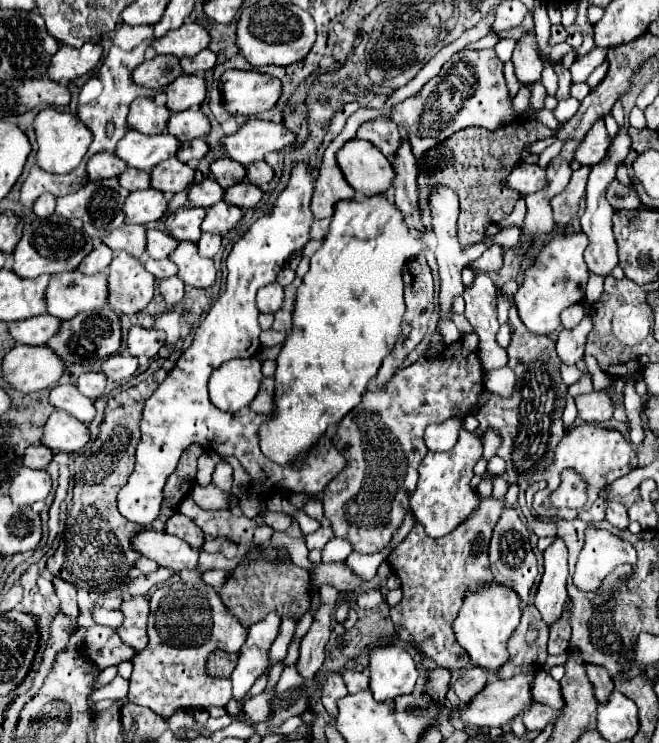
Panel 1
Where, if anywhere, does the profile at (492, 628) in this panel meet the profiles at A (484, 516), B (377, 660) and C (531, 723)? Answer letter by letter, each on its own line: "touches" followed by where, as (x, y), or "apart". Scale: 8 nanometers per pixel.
A: touches (457, 615)
B: apart
C: apart

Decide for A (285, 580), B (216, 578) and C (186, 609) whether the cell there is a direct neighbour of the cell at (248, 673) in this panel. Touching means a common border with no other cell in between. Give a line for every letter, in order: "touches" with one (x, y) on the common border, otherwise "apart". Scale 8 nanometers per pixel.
A: touches (265, 615)
B: apart
C: touches (244, 640)

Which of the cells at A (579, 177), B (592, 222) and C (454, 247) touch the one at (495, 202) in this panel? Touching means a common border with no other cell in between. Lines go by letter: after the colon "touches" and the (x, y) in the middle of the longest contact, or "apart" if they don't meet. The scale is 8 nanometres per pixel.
A: apart
B: apart
C: touches (458, 206)

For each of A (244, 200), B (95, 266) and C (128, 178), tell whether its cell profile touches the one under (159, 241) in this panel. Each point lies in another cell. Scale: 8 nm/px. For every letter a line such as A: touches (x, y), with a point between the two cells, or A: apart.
A: apart
B: apart
C: apart

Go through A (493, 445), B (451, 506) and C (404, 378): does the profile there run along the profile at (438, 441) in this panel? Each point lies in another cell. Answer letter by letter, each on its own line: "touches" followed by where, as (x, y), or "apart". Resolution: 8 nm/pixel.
A: apart
B: touches (449, 449)
C: touches (436, 423)

